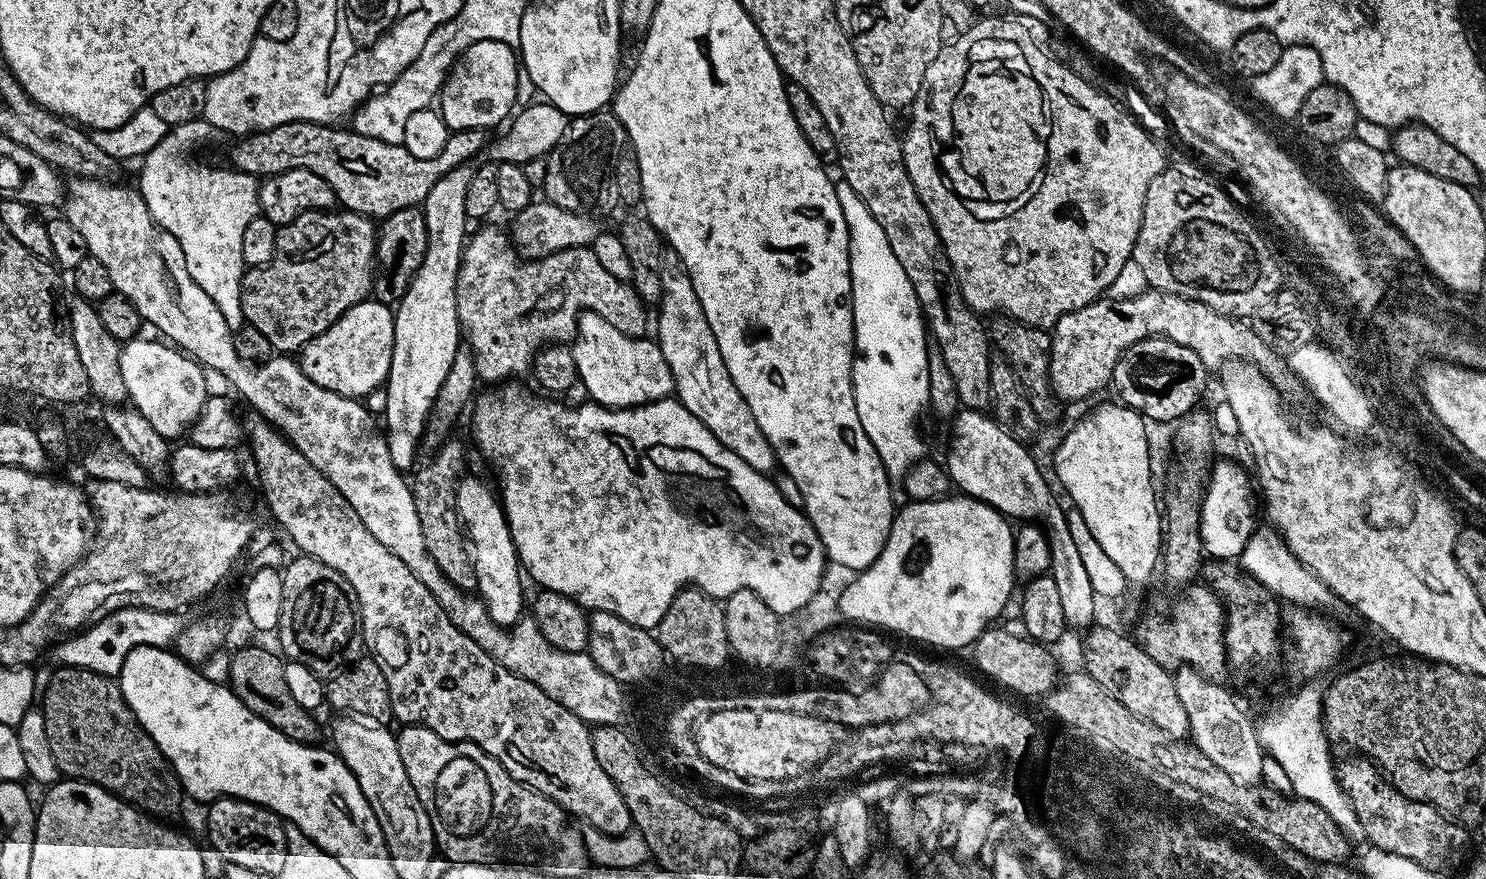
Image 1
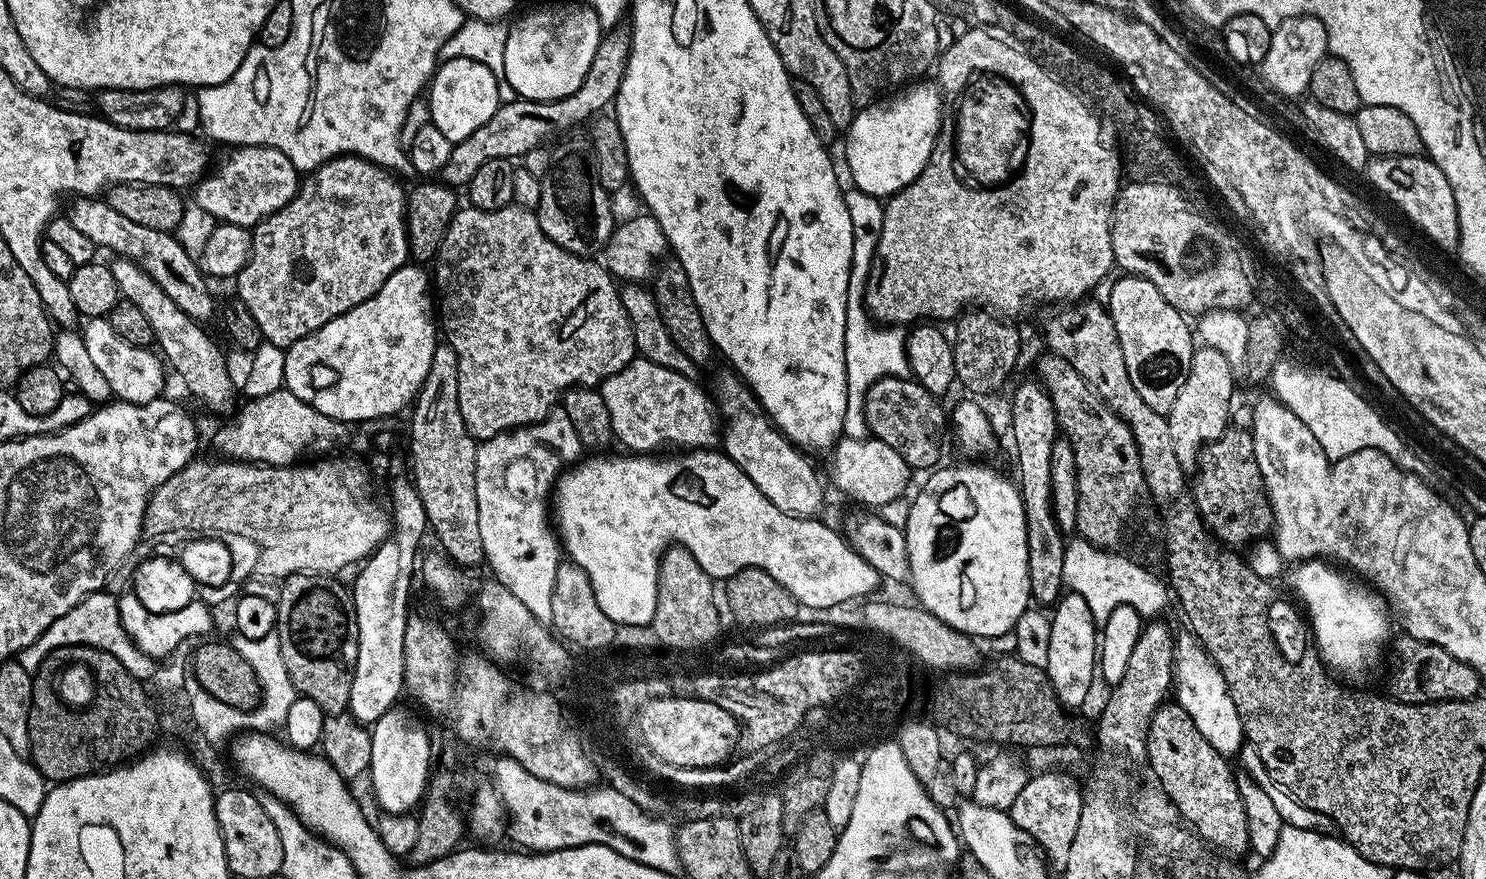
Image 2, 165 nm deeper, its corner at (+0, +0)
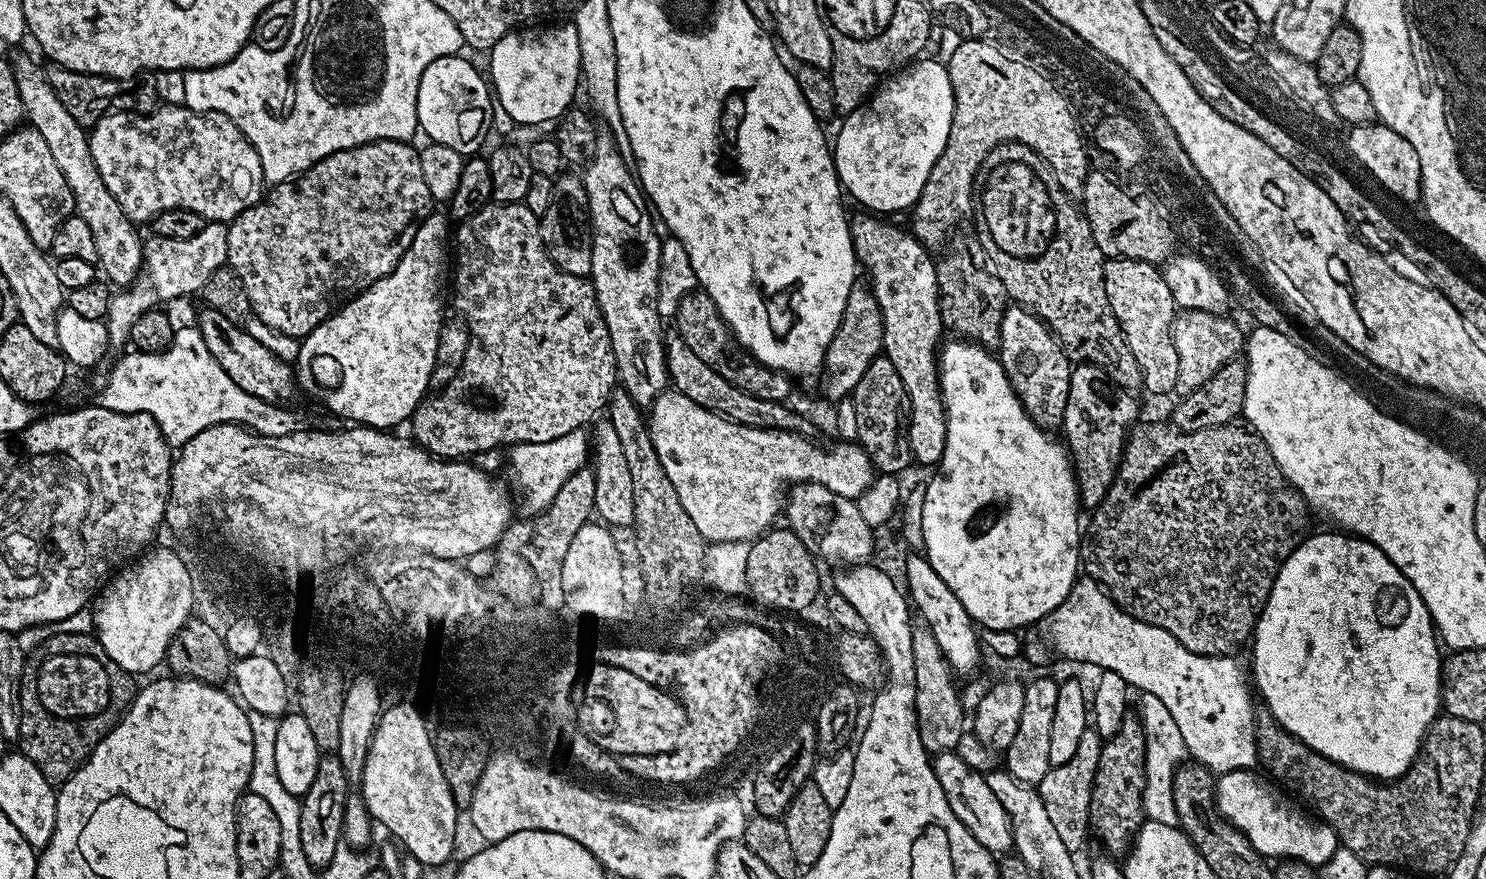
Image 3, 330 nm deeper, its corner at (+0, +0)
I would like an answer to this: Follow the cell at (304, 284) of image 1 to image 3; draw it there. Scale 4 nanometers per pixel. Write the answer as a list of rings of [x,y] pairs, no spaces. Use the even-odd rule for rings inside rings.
[[[374,140],[371,144],[360,144],[356,148],[347,148],[341,152],[330,154],[319,160],[314,166],[310,166],[299,176],[291,180],[282,180],[275,185],[276,188],[267,197],[266,202],[255,204],[248,208],[235,220],[227,225],[228,230],[228,263],[242,278],[242,286],[246,286],[246,294],[252,303],[252,316],[260,319],[266,326],[276,332],[297,338],[303,338],[311,334],[323,320],[327,320],[333,312],[348,303],[354,296],[360,295],[365,288],[378,282],[383,276],[388,276],[396,268],[406,254],[406,250],[414,242],[414,234],[418,234],[418,226],[433,211],[434,201],[422,178],[422,162],[420,153],[411,143],[402,140]]]

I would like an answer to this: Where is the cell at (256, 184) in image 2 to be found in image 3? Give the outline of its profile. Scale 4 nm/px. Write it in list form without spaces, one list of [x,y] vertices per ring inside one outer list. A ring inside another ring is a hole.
[[[160,106],[147,114],[119,112],[91,125],[88,145],[94,166],[98,166],[102,182],[106,182],[106,190],[114,194],[128,219],[133,222],[151,222],[158,213],[175,208],[194,210],[208,222],[231,222],[248,208],[261,203],[265,195],[262,162],[255,146],[240,133],[233,120],[215,120],[183,106]]]

